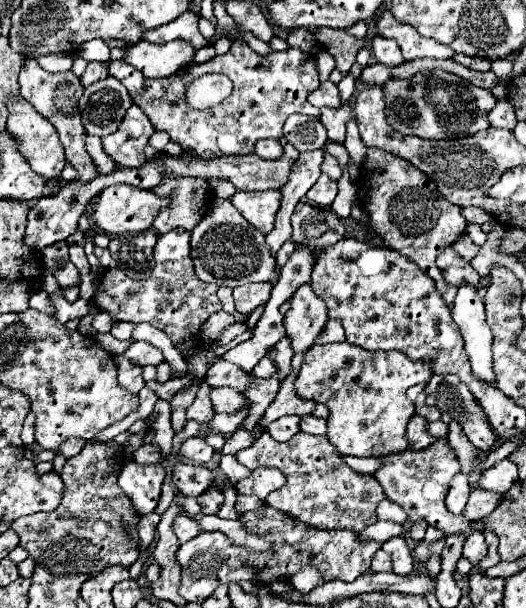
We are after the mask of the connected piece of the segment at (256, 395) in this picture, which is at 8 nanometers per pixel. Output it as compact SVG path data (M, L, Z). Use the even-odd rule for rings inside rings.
M273 374L273 378L269 380L255 378L255 376L251 376L251 380L253 380L253 386L245 392L251 398L251 408L248 417L242 423L242 426L250 431L255 429L259 419L265 414L265 410L269 408L269 404L275 400L279 392L277 374Z

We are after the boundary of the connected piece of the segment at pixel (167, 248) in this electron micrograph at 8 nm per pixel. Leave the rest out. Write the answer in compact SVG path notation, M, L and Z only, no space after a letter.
M171 230L159 236L155 244L155 262L151 276L145 280L131 279L119 268L105 270L93 302L117 322L147 322L163 330L173 344L199 338L201 324L213 312L221 310L221 302L217 298L217 286L205 284L195 276L189 256L189 232Z

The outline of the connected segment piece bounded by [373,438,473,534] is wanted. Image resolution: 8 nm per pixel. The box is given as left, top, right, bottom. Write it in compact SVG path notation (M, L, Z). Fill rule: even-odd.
M445 438L431 444L431 448L423 450L407 450L401 454L391 454L381 458L381 468L373 474L375 480L383 486L385 496L391 502L397 502L407 514L409 520L415 522L419 518L427 520L431 526L443 530L445 534L459 534L459 532L473 532L471 522L465 520L465 516L451 516L447 510L445 498L449 490L451 478L461 472L459 460Z

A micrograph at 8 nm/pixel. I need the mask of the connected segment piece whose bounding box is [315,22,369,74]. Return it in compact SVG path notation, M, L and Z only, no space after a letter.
M359 22L345 30L317 28L315 36L317 36L317 42L321 44L321 48L327 50L335 58L337 70L341 74L349 74L349 70L357 58L357 52L367 42L367 30L369 30L367 22Z

